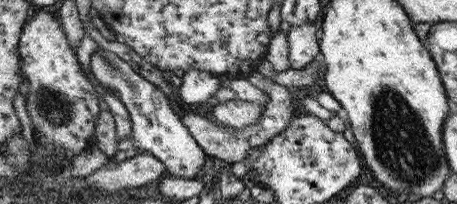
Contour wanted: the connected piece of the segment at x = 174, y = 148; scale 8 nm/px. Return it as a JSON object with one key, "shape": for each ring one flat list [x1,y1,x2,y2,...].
{"shape":[[99,47,91,54,90,68,90,72,94,78,97,78,97,82,101,83,102,87,105,86,107,90,111,88,111,92,115,92,119,96,119,100,128,110,133,132,131,132,129,139,118,141,118,149,127,150,135,147,135,149,139,149,139,152,156,155,167,167,169,174,175,177,193,179,191,176,195,176,205,162,203,147,197,146,196,138,189,134,190,130,185,128,184,122,179,120,179,116,171,110,171,104,163,96,163,92,157,90,145,78,141,78,131,68,129,62,125,62,115,52,109,52,103,47]]}

